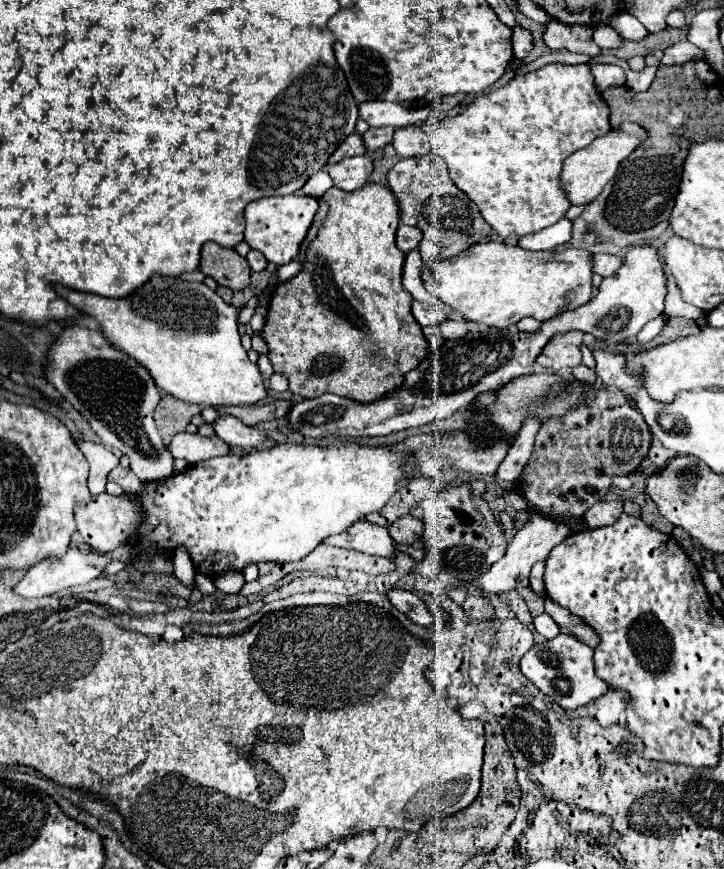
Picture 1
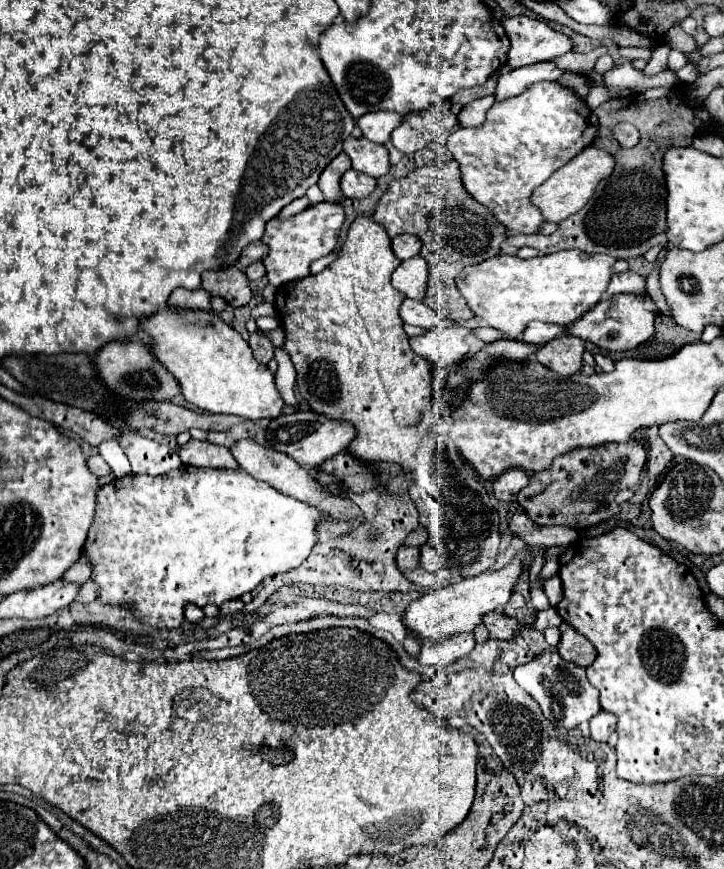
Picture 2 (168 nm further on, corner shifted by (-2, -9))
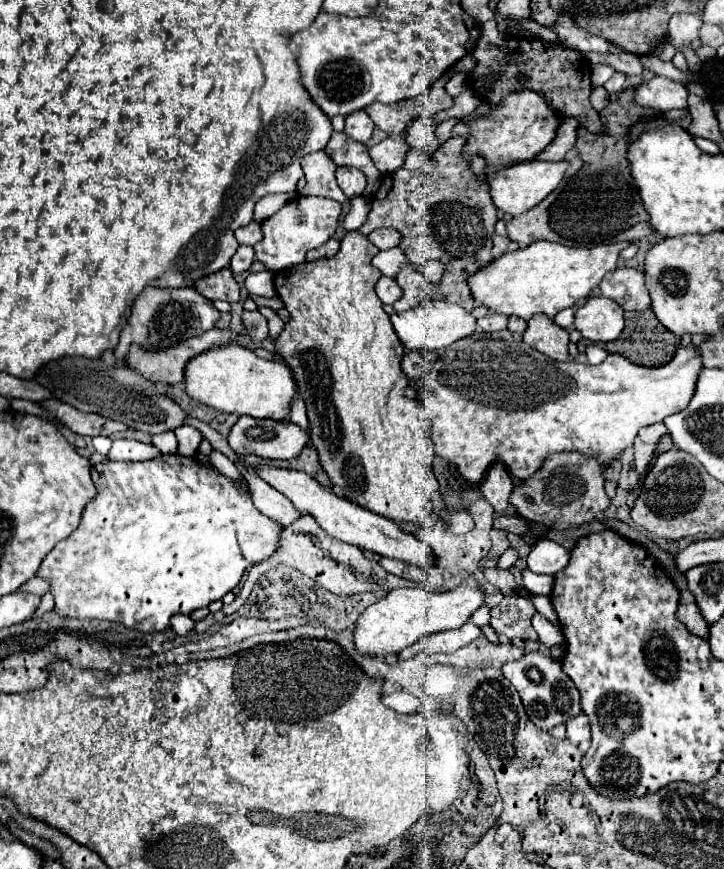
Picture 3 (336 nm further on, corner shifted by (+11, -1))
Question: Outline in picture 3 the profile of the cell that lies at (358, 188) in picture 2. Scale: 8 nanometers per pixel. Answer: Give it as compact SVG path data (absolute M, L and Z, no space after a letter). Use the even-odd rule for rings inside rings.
M338 167L336 179L338 179L338 185L346 193L348 199L362 195L362 191L366 187L366 175L354 167Z

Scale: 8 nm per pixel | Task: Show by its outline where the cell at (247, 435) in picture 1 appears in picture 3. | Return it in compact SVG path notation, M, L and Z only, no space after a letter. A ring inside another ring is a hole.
M260 467L256 471L258 471L256 475L260 475L266 483L270 483L274 489L284 493L294 503L294 507L298 511L310 513L318 521L318 525L328 535L332 535L334 539L356 545L364 551L374 551L380 557L392 557L392 559L398 559L398 561L418 565L422 569L434 567L436 557L432 553L432 547L428 547L424 541L420 541L418 537L414 537L408 531L402 531L398 523L394 523L394 521L390 521L382 515L376 515L368 509L362 509L360 505L352 505L350 501L344 501L342 497L336 497L336 493L332 493L328 489L322 489L320 483L316 479L308 477L306 473L292 471L292 469L278 469L278 467L274 467L274 469L272 467Z

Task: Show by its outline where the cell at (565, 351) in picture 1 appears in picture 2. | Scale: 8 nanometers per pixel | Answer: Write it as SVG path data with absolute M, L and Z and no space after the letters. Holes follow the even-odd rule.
M563 335L545 343L535 353L535 357L541 365L551 369L553 373L573 375L583 367L583 351L585 351L585 341L571 335Z

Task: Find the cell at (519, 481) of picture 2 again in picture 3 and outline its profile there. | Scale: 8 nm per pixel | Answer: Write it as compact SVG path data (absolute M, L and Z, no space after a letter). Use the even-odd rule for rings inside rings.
M502 463L494 465L488 471L484 483L480 485L480 491L484 493L484 497L494 507L494 513L504 513L508 509L508 499L510 499L512 489L514 489L512 479L510 479L510 475Z

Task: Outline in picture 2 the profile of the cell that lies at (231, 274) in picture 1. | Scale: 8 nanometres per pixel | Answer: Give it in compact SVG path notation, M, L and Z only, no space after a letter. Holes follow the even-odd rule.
M237 265L223 267L217 271L205 271L201 279L203 289L207 289L211 295L223 297L231 307L241 307L251 301L249 279Z

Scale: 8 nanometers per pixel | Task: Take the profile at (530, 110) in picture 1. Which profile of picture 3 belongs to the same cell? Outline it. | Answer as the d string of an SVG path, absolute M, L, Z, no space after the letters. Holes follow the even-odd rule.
M530 89L514 91L504 99L504 105L494 107L490 115L480 119L470 119L470 135L466 137L466 155L480 153L488 165L514 165L538 155L556 135L556 125L560 125L560 113L556 113L544 97Z

